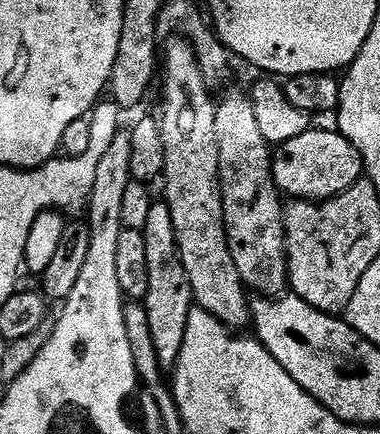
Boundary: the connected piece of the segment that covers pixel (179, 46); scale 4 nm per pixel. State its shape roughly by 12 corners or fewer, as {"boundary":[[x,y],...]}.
{"boundary":[[194,46],[160,51],[164,201],[193,302],[251,322]]}

